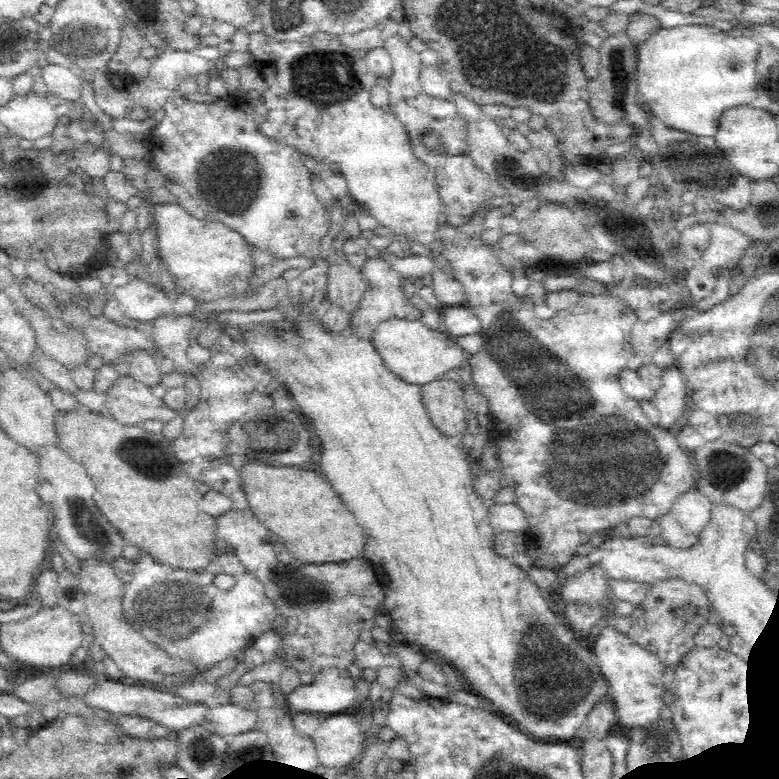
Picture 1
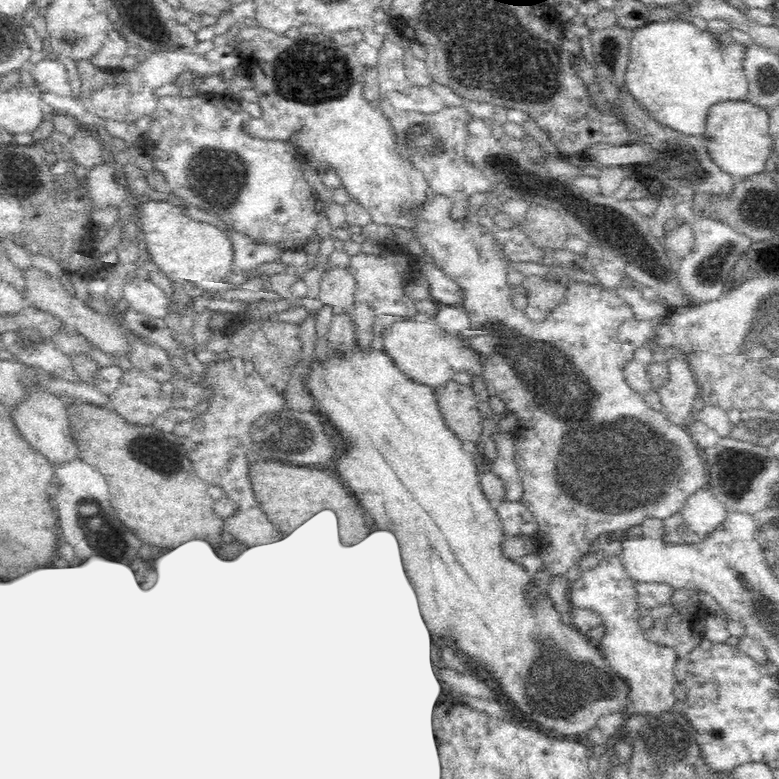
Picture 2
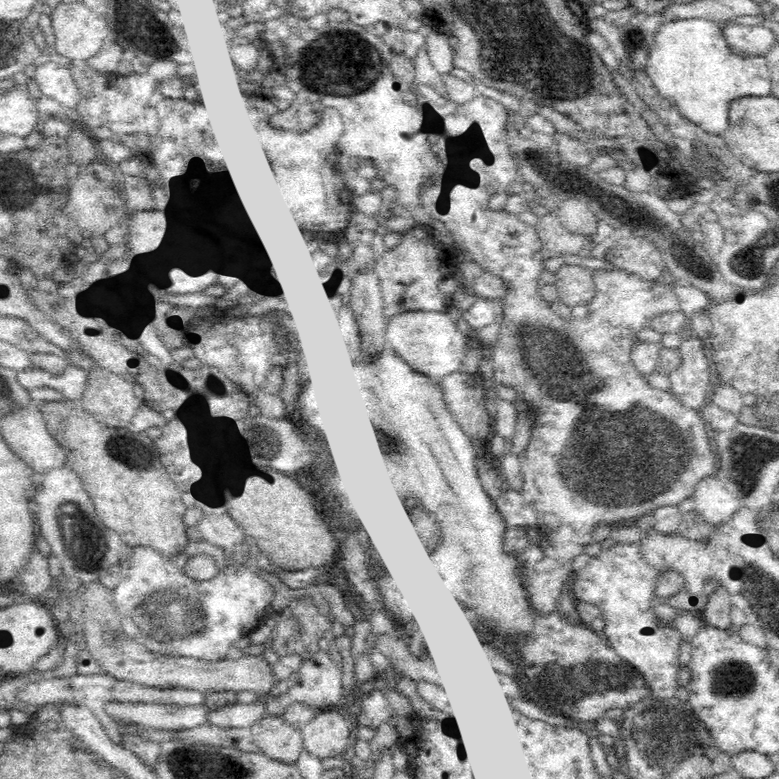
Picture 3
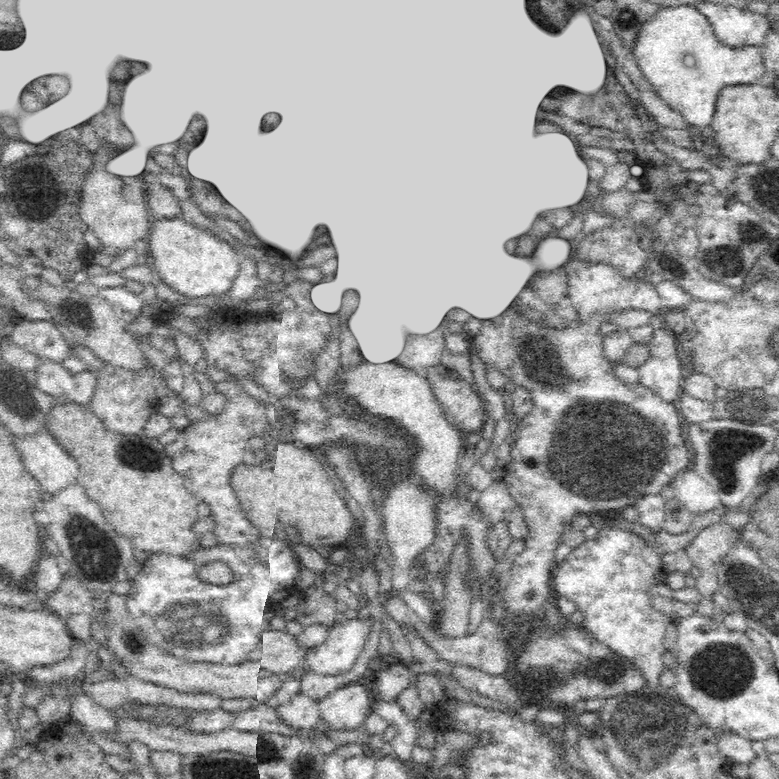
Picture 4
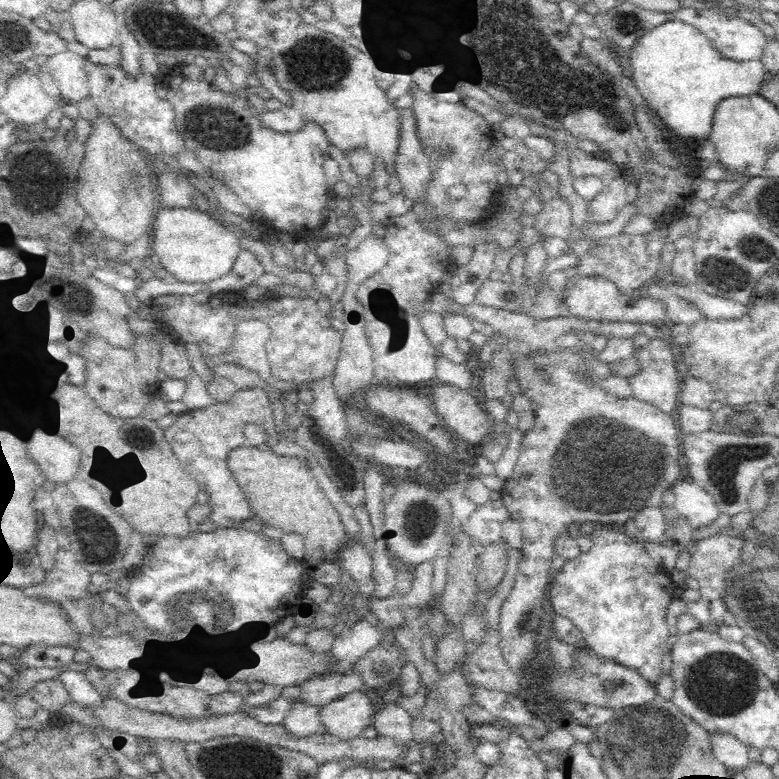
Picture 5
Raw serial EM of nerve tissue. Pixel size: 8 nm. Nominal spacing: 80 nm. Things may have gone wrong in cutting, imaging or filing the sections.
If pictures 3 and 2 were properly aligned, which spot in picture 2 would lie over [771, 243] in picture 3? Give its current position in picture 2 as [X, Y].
[736, 251]

